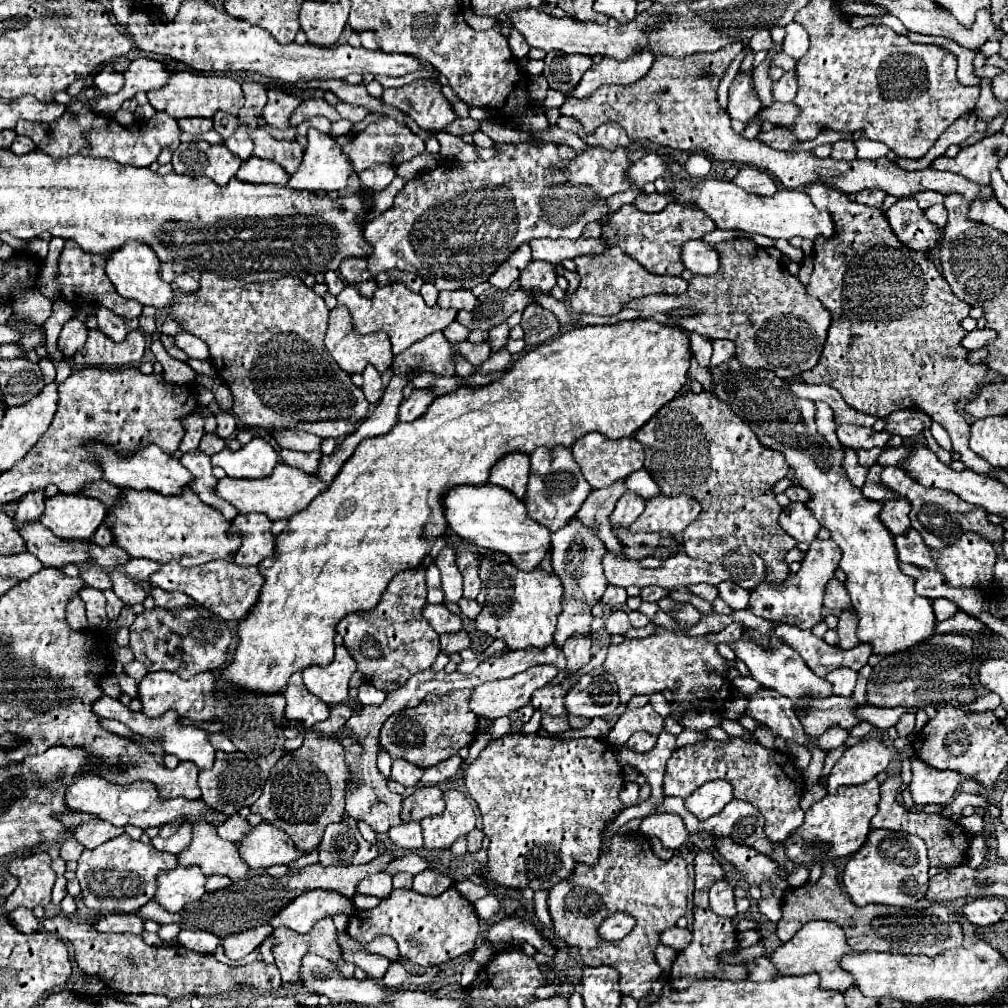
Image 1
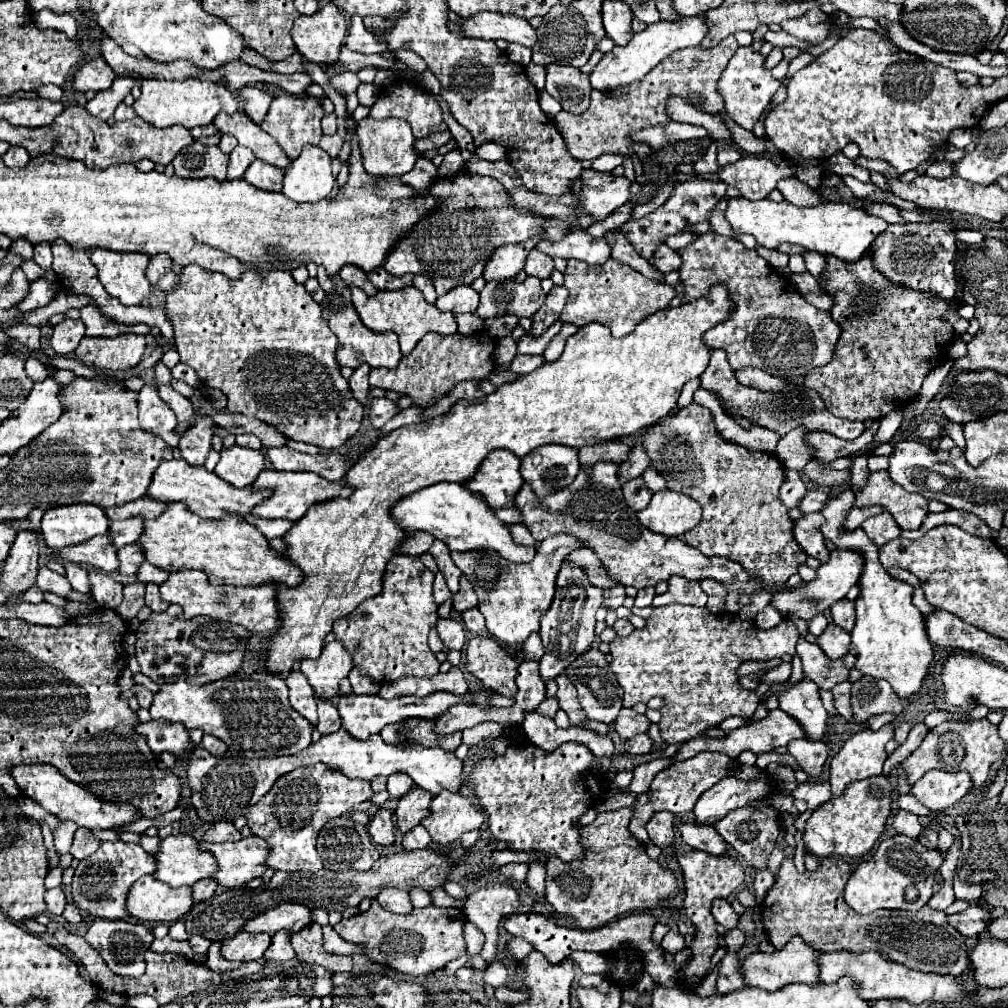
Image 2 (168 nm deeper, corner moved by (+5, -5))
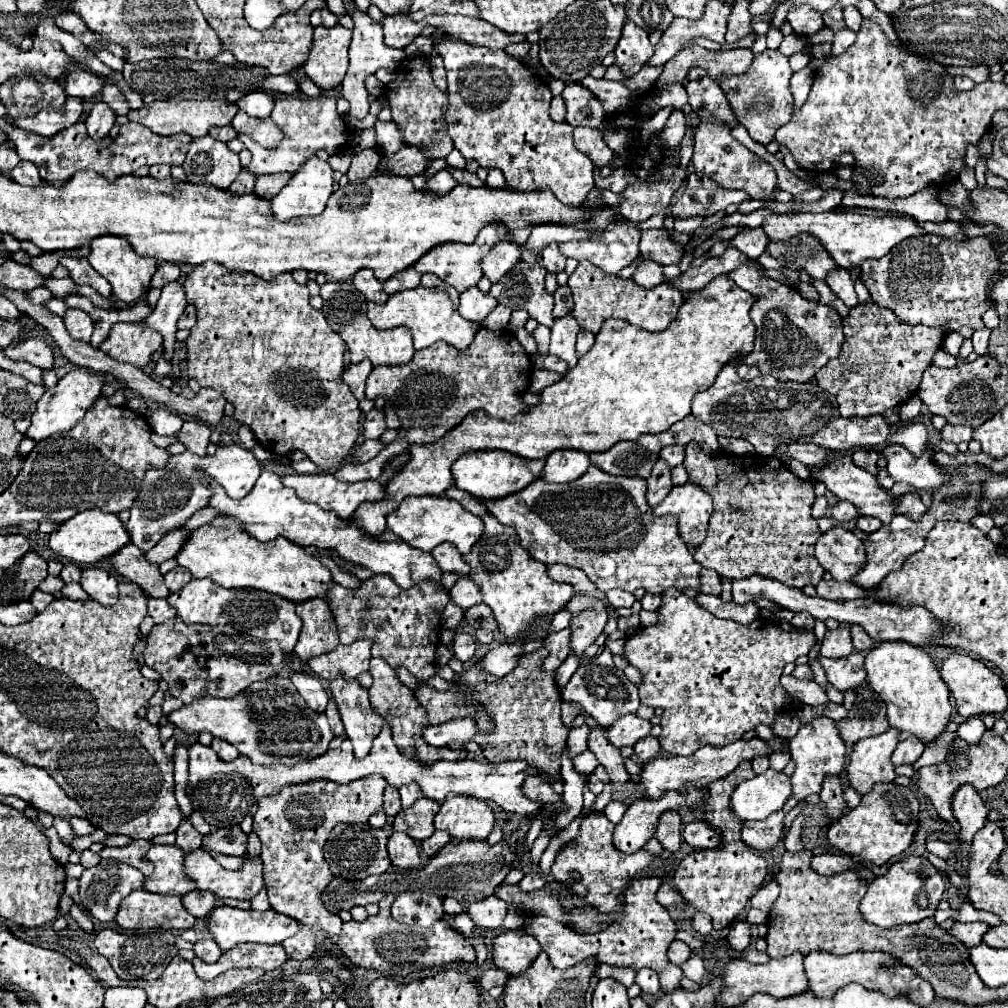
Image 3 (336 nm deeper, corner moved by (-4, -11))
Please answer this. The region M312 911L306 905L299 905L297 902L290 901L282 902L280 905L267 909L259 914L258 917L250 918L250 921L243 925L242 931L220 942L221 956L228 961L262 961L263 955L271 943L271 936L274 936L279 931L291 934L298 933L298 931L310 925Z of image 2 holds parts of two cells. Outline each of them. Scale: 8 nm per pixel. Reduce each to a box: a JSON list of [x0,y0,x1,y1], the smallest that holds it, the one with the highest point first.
[[243,901,312,936],[220,930,271,961]]

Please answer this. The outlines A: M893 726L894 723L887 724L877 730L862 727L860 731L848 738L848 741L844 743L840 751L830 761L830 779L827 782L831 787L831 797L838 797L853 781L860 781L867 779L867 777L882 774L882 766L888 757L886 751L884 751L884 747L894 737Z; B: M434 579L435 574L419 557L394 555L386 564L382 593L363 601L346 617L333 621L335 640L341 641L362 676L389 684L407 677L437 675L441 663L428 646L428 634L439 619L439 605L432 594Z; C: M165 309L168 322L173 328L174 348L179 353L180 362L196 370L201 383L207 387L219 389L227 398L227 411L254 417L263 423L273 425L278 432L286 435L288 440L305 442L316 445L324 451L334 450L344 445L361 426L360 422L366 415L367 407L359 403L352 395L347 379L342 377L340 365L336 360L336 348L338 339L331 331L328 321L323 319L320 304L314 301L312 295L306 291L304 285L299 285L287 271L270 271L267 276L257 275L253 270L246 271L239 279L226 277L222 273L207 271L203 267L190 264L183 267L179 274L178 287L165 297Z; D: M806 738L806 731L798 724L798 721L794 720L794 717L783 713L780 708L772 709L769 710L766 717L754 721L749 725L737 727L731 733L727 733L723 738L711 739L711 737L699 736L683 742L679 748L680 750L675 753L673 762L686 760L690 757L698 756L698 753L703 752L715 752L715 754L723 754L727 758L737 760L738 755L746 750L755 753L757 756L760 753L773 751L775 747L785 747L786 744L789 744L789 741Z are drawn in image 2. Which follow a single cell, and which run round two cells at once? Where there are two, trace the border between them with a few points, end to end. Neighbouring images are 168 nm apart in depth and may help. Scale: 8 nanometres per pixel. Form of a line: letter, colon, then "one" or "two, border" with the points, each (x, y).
A: one
B: one
C: one
D: one

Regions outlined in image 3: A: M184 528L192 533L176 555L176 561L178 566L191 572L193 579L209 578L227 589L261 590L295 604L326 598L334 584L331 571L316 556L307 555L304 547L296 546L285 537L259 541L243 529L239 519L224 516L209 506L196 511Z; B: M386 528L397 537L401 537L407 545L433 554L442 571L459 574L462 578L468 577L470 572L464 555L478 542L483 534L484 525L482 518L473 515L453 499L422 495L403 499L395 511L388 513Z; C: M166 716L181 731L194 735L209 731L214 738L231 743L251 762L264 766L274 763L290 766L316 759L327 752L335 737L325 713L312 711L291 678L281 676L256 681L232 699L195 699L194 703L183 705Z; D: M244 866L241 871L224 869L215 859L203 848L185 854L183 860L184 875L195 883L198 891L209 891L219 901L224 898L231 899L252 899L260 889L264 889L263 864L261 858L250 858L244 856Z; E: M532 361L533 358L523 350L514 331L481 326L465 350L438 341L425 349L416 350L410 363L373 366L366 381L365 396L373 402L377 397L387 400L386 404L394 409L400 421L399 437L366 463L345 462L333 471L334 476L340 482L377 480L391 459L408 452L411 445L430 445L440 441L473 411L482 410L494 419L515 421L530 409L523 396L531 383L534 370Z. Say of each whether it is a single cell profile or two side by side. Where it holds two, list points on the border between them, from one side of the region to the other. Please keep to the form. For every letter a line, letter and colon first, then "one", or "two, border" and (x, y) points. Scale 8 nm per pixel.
A: two, border (223, 515), (217, 516), (211, 522), (192, 530)
B: two, border (430, 552), (441, 542), (448, 541), (463, 555)
C: one
D: one
E: one

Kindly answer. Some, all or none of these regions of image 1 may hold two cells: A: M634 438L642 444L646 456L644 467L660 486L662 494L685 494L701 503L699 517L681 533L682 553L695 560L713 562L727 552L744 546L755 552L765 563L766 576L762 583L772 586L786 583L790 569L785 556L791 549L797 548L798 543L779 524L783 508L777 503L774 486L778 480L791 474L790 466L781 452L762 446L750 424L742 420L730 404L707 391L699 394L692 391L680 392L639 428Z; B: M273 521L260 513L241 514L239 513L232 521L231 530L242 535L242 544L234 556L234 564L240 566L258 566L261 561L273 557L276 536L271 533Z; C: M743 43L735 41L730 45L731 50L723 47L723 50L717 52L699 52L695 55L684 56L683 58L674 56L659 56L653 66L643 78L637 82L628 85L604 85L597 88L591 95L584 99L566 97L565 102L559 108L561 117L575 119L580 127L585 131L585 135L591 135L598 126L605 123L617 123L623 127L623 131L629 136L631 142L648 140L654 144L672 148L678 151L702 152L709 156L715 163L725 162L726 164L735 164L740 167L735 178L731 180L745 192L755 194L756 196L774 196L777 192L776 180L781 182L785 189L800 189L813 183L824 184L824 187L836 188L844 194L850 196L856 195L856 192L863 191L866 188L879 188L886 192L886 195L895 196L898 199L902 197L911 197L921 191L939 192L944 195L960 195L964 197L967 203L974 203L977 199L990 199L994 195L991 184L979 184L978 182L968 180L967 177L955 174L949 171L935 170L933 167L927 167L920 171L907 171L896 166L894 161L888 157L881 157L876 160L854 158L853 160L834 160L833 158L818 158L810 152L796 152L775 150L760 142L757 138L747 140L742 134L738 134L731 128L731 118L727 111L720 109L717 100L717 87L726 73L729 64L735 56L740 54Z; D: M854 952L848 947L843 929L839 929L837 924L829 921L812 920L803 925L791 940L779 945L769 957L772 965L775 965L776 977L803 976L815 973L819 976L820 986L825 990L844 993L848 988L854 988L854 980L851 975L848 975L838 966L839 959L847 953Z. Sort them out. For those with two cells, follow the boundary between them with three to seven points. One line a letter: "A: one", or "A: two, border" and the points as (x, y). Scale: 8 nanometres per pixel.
A: one
B: one
C: two, border (739, 166), (747, 164), (763, 167), (777, 179)
D: one

